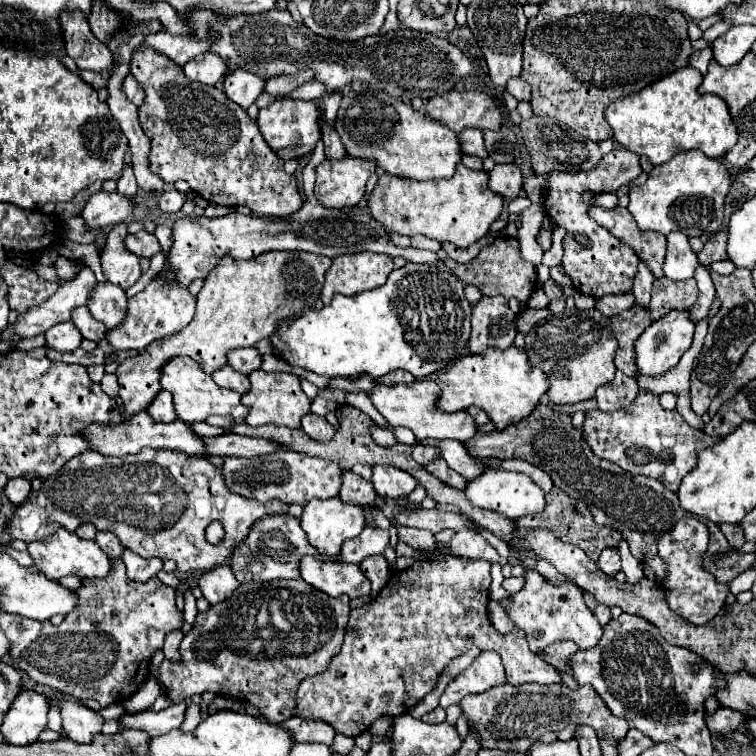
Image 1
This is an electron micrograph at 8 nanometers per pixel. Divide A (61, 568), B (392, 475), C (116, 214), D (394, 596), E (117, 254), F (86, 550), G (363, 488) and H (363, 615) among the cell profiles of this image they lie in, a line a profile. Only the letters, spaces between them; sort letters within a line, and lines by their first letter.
A F
B
C
D H
E
G

